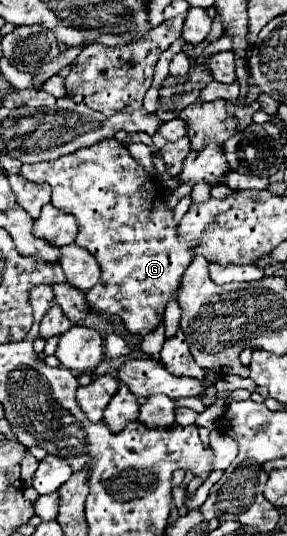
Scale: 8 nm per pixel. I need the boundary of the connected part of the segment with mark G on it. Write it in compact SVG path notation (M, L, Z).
M115 138L51 162L23 164L21 176L33 182L47 182L53 188L51 204L77 218L79 234L75 244L91 252L103 270L101 282L85 294L87 302L97 310L119 316L133 334L151 332L161 320L165 302L177 292L187 264L193 260L191 244L175 238L177 224L173 222L173 212L165 208L163 196L157 194L161 192L157 182L151 182Z

